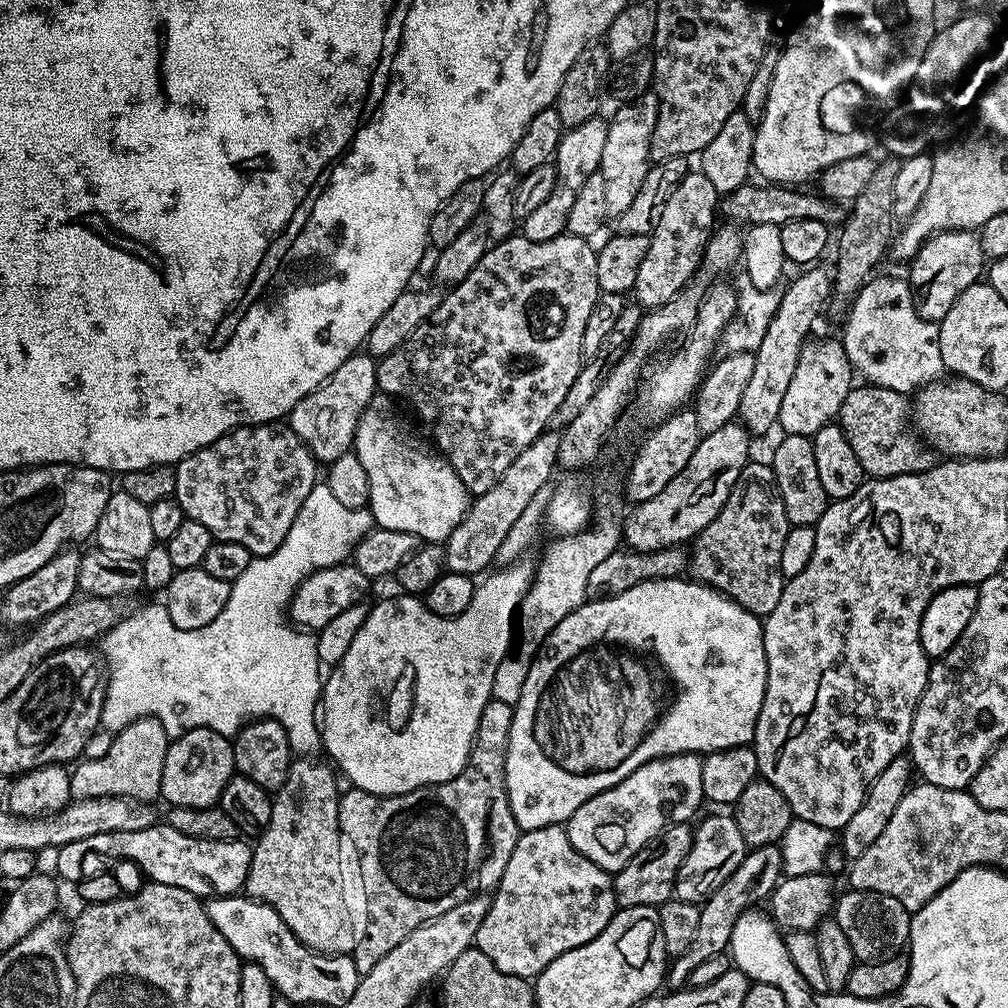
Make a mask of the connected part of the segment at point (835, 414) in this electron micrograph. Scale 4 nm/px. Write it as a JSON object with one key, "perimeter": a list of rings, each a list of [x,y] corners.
{"perimeter":[[[824,340],[820,346],[805,343],[799,352],[798,365],[782,398],[777,425],[789,436],[811,437],[822,426],[831,423],[839,417],[842,403],[846,400],[849,390],[854,387],[852,364],[846,358],[843,341]]]}

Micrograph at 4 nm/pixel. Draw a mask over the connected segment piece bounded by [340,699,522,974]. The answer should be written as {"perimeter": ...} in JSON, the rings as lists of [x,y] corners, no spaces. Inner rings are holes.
{"perimeter":[[[493,699],[486,702],[486,706],[482,710],[482,718],[478,722],[478,730],[466,766],[454,778],[450,778],[441,784],[431,784],[425,788],[403,792],[397,796],[376,796],[373,792],[367,792],[355,786],[349,787],[341,795],[340,830],[346,837],[347,843],[349,840],[352,843],[353,850],[356,851],[356,860],[360,863],[360,884],[364,887],[364,908],[368,911],[368,925],[365,928],[363,925],[358,946],[350,953],[354,966],[361,974],[374,970],[376,963],[380,959],[386,958],[386,954],[390,954],[390,950],[394,950],[394,946],[398,946],[398,942],[402,942],[402,938],[406,938],[406,934],[410,934],[410,930],[418,930],[418,926],[438,918],[438,914],[446,914],[446,910],[458,906],[458,902],[466,902],[472,896],[491,893],[500,883],[502,870],[506,870],[506,862],[510,862],[510,854],[514,854],[514,846],[522,831],[517,826],[514,814],[510,810],[510,802],[506,794],[506,778],[504,777],[506,750],[510,742],[510,726],[514,722],[512,709],[513,705],[506,702],[498,702]]]}

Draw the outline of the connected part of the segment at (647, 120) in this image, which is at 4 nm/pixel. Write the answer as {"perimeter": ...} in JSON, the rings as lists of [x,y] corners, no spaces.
{"perimeter":[[[645,94],[636,100],[626,102],[612,120],[608,121],[606,147],[602,149],[602,162],[599,172],[606,178],[606,210],[609,217],[618,218],[629,209],[630,202],[638,198],[642,182],[650,167],[650,138],[658,122],[658,101],[655,95]]]}

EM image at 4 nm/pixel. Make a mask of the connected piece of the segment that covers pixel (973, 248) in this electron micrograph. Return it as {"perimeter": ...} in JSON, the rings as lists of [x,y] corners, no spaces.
{"perimeter":[[[975,231],[941,232],[921,247],[909,268],[912,269],[906,273],[906,279],[912,289],[914,310],[918,310],[922,318],[939,322],[950,314],[950,306],[958,302],[958,294],[985,275],[986,257]]]}

